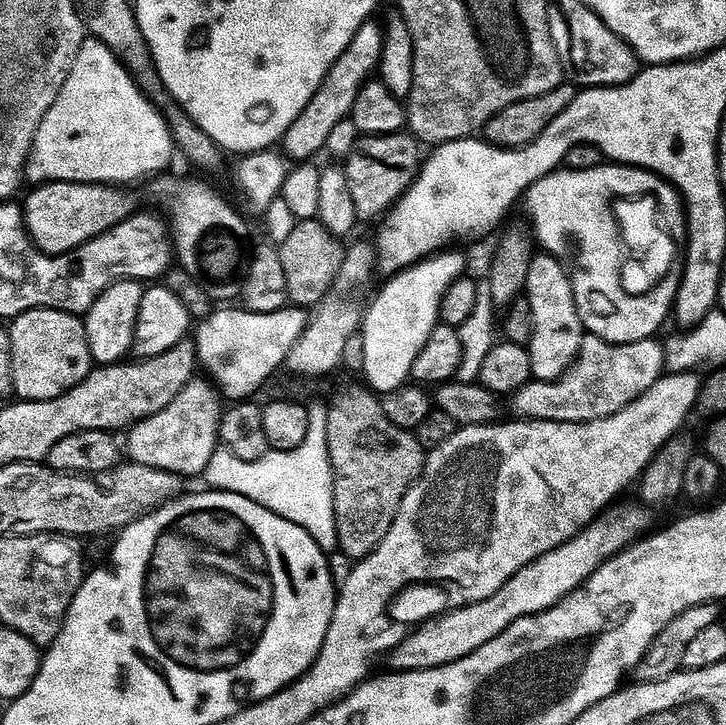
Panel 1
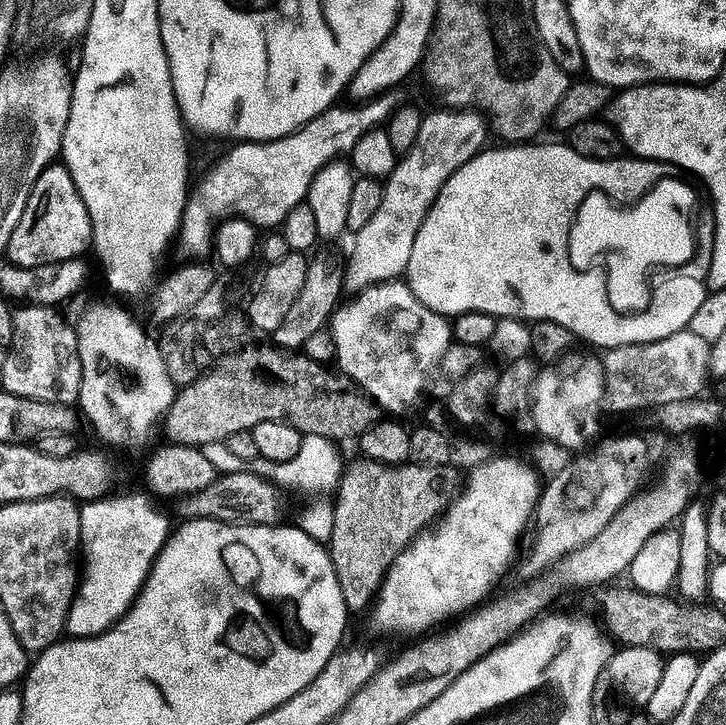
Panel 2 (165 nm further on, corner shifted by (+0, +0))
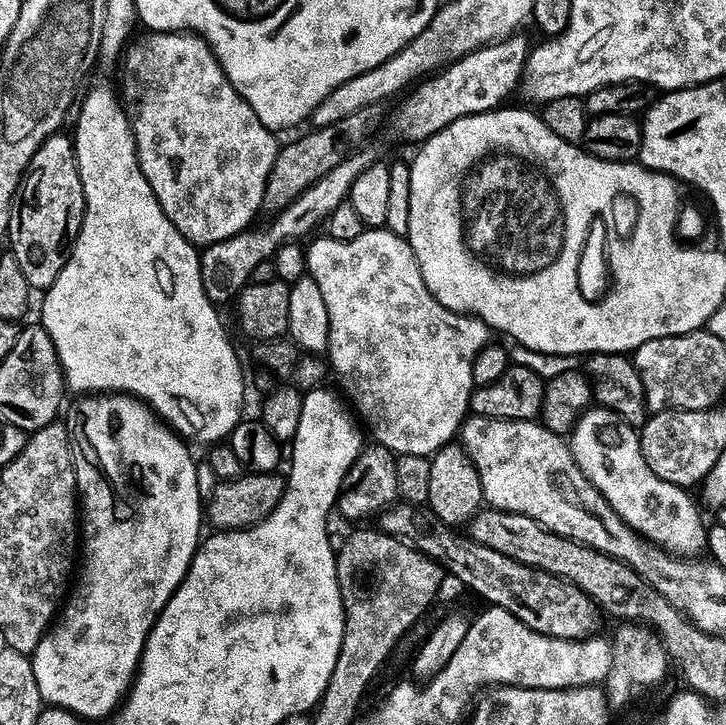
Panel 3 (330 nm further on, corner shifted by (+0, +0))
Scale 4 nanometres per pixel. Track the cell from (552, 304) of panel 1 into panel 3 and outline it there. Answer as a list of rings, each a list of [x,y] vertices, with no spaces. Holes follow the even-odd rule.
[[[601,406],[588,409],[581,416],[568,441],[572,457],[578,462],[582,474],[586,474],[586,478],[600,491],[602,498],[606,498],[606,502],[614,506],[618,518],[622,518],[622,522],[626,522],[640,537],[681,558],[699,557],[699,552],[703,553],[707,549],[708,528],[700,517],[701,505],[695,500],[696,505],[687,496],[689,493],[685,489],[658,478],[658,474],[650,470],[646,454],[642,452],[639,431],[626,423],[617,413]]]

